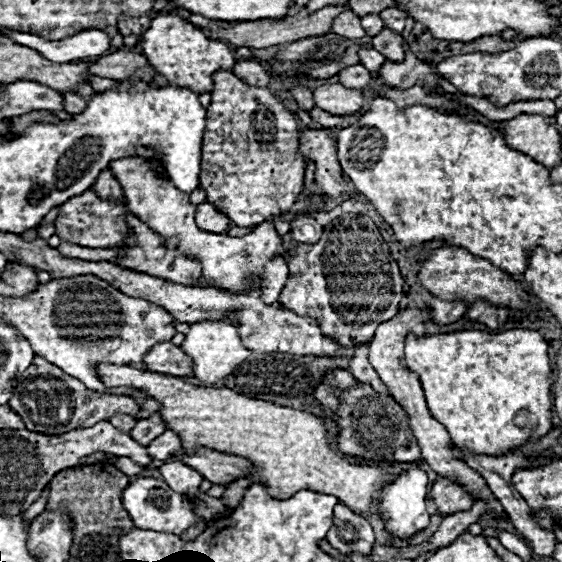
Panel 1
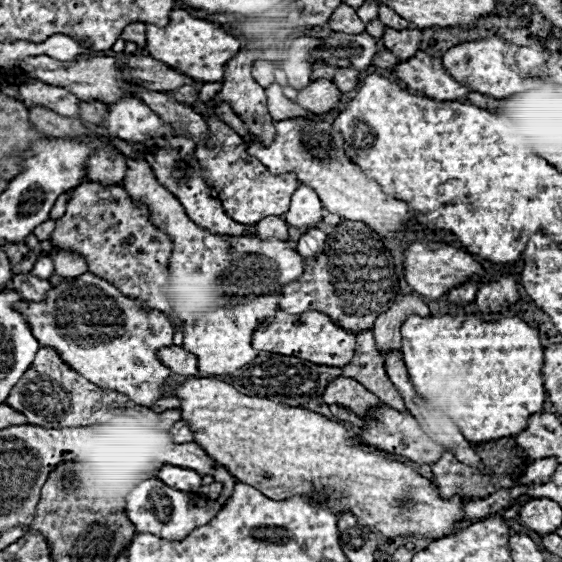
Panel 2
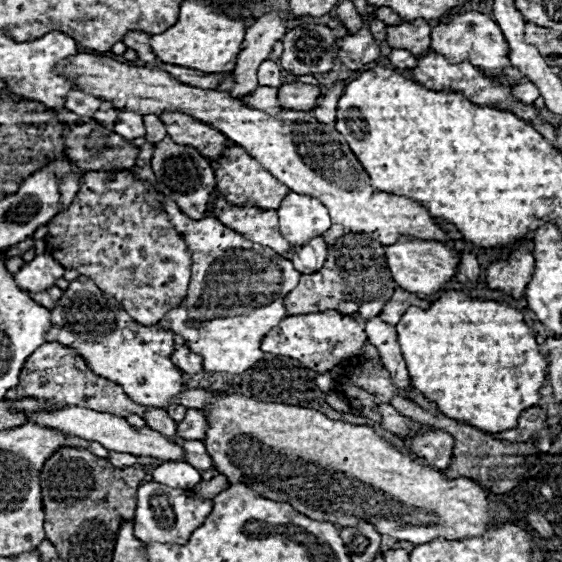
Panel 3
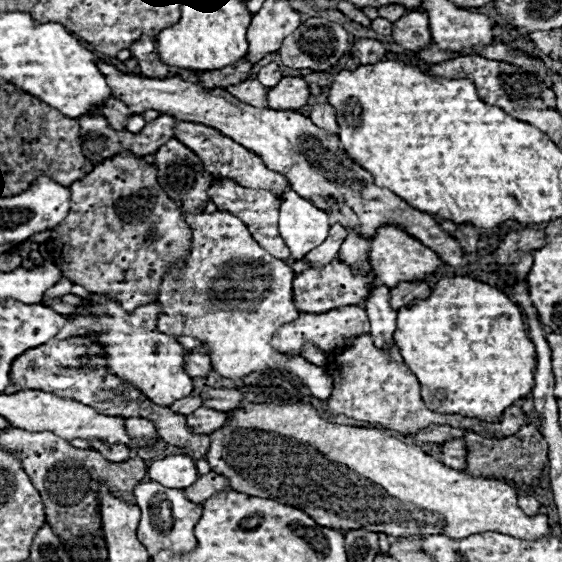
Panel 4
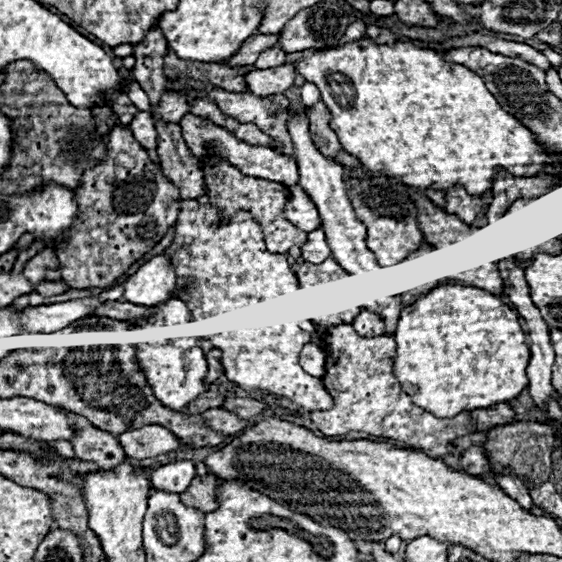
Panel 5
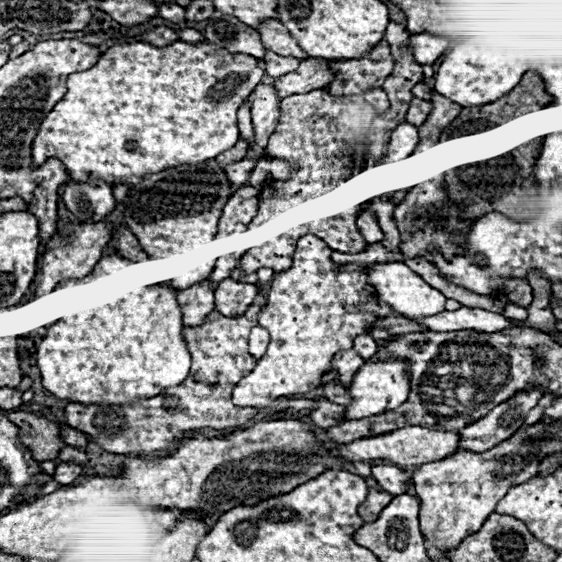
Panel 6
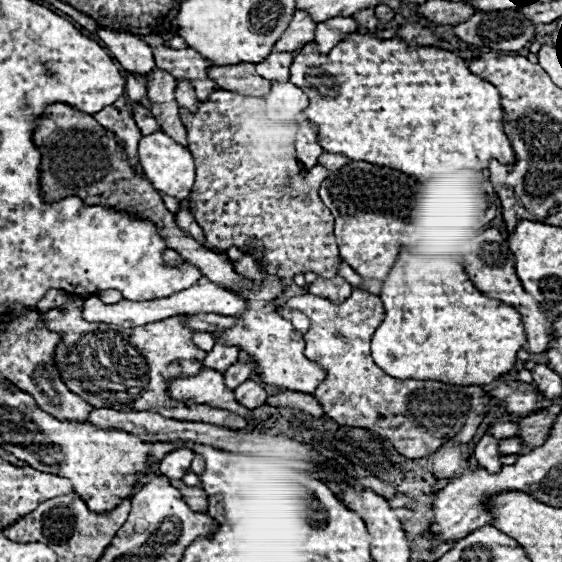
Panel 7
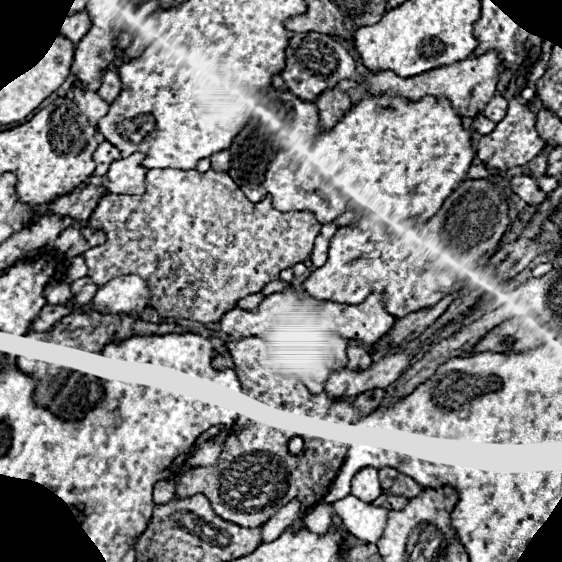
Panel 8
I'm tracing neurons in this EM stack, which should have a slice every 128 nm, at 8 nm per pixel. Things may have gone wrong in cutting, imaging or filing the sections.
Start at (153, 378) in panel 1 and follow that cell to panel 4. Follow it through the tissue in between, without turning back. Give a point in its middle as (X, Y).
(349, 477)

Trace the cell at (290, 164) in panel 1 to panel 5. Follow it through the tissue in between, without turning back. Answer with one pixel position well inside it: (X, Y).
(284, 0)

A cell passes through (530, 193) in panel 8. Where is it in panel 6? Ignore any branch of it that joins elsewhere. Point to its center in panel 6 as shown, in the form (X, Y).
(66, 473)

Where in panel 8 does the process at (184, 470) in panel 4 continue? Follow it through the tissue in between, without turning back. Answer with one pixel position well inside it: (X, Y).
(365, 485)

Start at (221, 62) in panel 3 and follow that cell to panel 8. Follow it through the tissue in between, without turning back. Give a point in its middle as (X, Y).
(51, 153)

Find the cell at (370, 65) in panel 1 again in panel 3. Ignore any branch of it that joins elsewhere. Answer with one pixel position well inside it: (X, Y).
(400, 58)

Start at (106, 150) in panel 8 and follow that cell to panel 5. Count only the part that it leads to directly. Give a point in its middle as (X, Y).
(272, 57)

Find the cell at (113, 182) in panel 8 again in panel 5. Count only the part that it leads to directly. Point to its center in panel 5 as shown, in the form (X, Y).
(324, 179)

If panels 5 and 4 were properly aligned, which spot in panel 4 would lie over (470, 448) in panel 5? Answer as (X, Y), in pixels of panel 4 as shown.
(468, 441)

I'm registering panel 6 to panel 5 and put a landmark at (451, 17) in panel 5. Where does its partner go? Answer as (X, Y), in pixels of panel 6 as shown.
(105, 16)

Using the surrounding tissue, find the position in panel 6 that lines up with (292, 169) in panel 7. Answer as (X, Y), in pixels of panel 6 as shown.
(267, 163)

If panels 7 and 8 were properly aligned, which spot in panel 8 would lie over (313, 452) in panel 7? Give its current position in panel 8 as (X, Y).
(445, 349)

